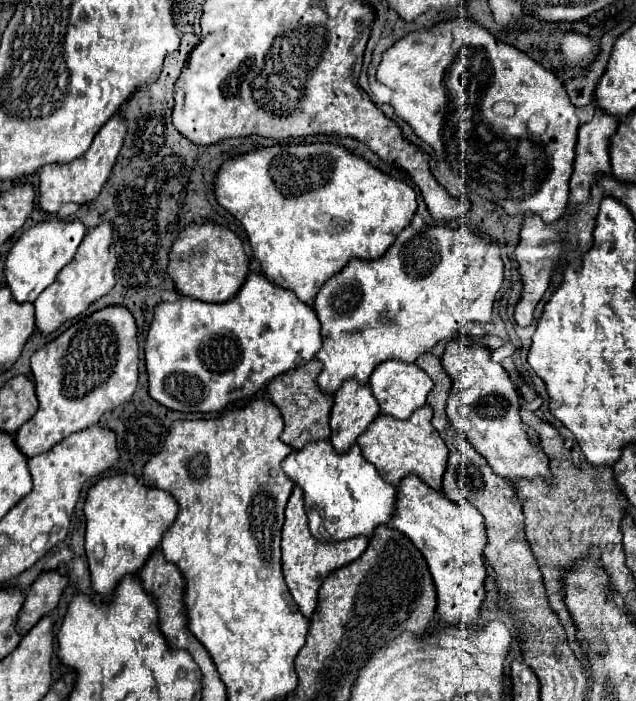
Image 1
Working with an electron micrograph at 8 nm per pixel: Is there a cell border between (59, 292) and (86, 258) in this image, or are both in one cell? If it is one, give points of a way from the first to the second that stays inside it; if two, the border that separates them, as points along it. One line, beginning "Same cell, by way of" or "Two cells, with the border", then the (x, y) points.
Same cell, by way of (62, 290), (75, 286)

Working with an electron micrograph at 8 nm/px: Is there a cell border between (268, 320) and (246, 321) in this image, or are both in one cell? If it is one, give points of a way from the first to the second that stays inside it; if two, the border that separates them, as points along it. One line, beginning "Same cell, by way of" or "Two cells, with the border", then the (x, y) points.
Same cell, by way of (246, 314)

